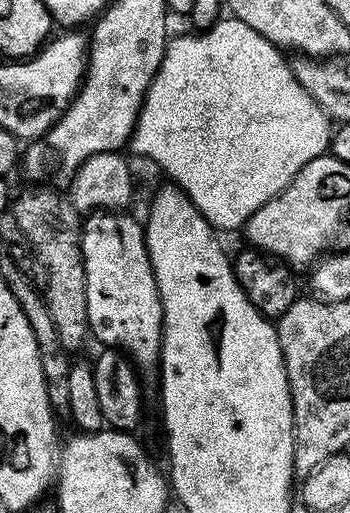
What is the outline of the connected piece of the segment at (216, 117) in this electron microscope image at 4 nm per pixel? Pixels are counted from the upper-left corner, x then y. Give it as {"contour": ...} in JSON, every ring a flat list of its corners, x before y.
{"contour":[[220,18,212,28,200,31,199,36,179,36,168,43,165,50,165,58,149,86,146,98,143,99,143,105,139,111,139,117,135,123,135,130,131,134,129,148,132,148,139,156,144,156,147,160,152,160,161,171,167,175,166,179,179,188,193,202,193,206,201,213,205,219,211,223,211,227,216,230,222,228,244,227,245,221,253,215,269,198,281,194,285,186,293,179,303,167,313,158,324,155,328,151,331,137,333,135,332,121,313,102,313,98,297,82,297,78,291,72,291,66,286,56,280,49,276,48,253,26,245,26,245,22,234,18]]}

